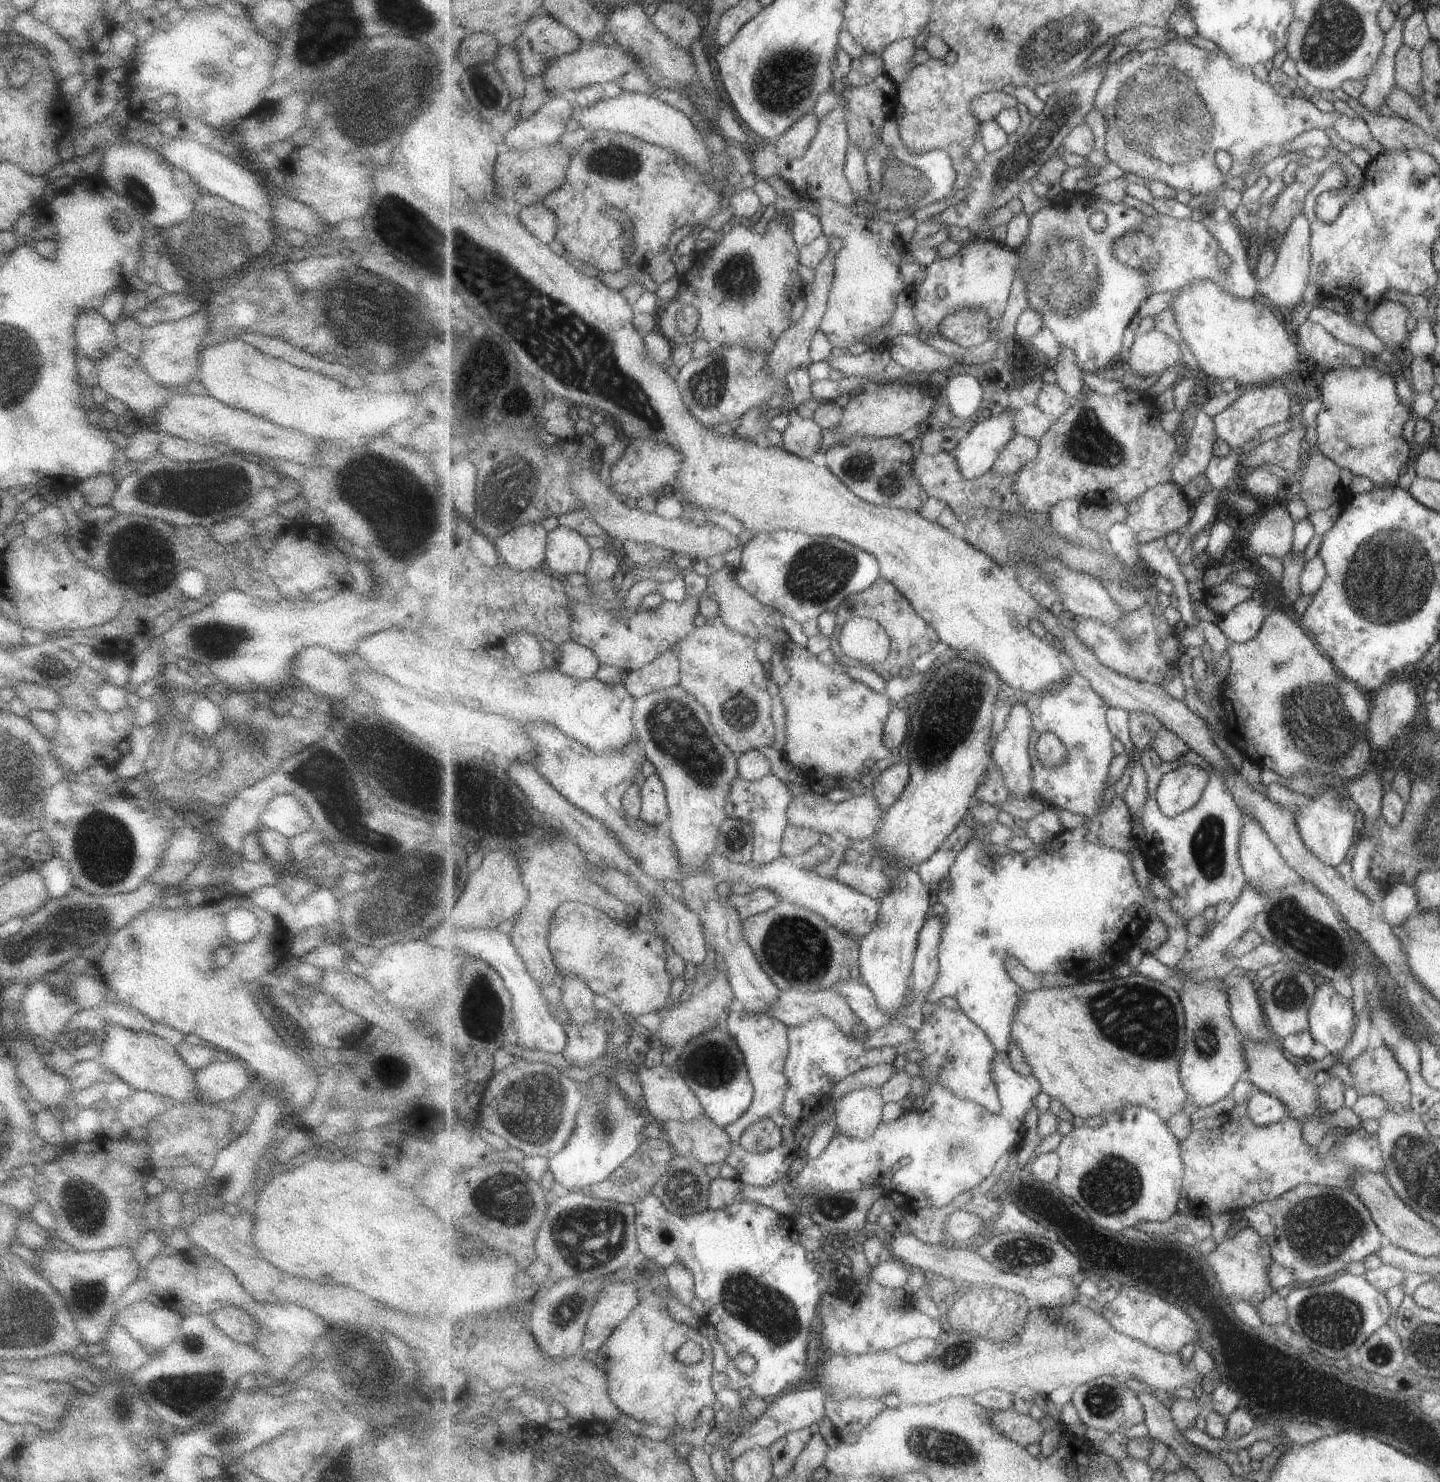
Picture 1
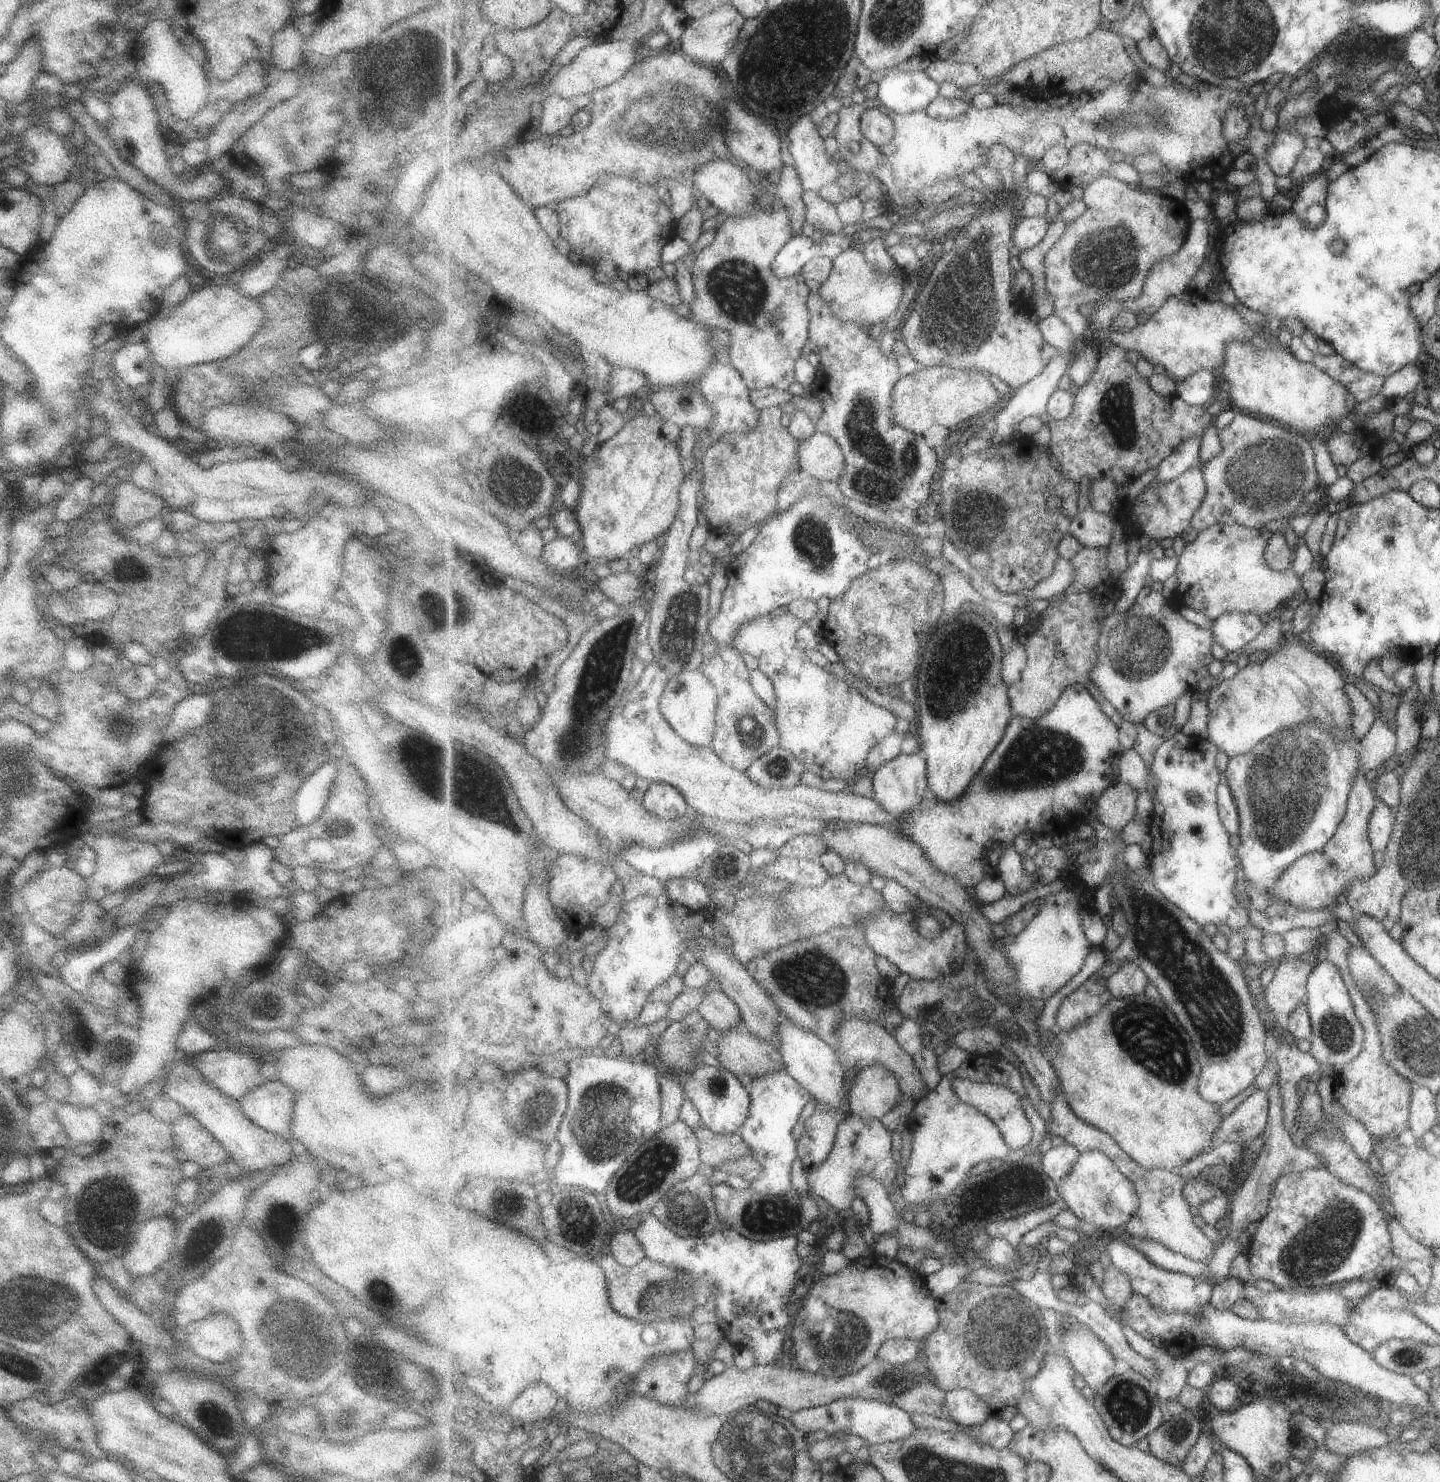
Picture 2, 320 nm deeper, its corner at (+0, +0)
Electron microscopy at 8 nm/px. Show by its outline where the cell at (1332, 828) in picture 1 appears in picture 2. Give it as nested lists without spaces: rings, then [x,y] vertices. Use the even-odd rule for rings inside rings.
[[[1305,723],[1285,732],[1268,736],[1253,750],[1228,759],[1223,772],[1231,787],[1240,814],[1239,837],[1243,840],[1239,858],[1245,866],[1247,880],[1267,895],[1269,888],[1303,855],[1321,851],[1344,822],[1348,792],[1355,783],[1358,768],[1357,740],[1351,734],[1338,739],[1321,723]]]

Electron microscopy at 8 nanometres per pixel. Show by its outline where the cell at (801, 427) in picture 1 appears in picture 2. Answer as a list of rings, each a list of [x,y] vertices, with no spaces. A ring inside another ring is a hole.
[[[816,431],[807,440],[798,441],[801,475],[838,482],[846,467],[839,443],[828,434]]]

